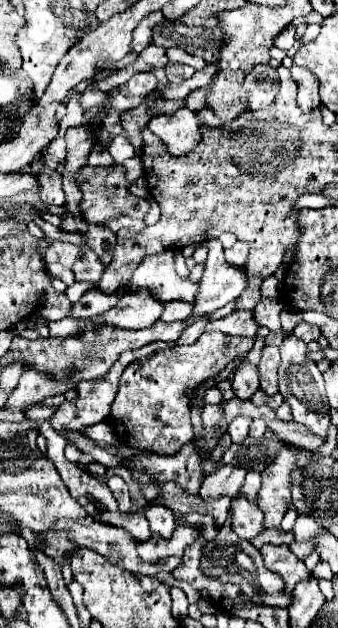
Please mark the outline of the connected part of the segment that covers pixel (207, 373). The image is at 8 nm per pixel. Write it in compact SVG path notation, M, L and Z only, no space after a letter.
M204 332L192 345L157 350L153 356L131 362L121 376L121 386L109 414L117 442L137 450L151 450L159 456L177 454L187 442L193 440L189 404L195 388L207 378L221 374L229 362L247 354L253 344L255 338Z

